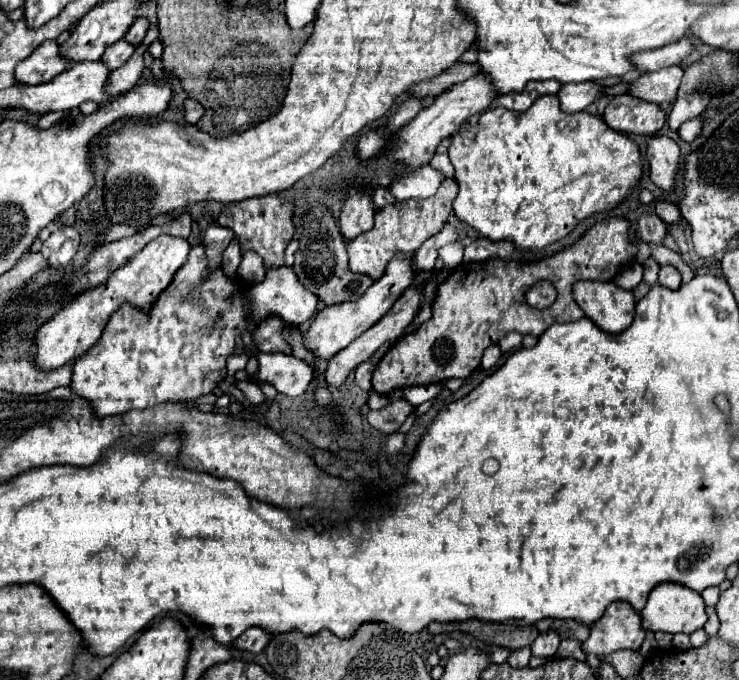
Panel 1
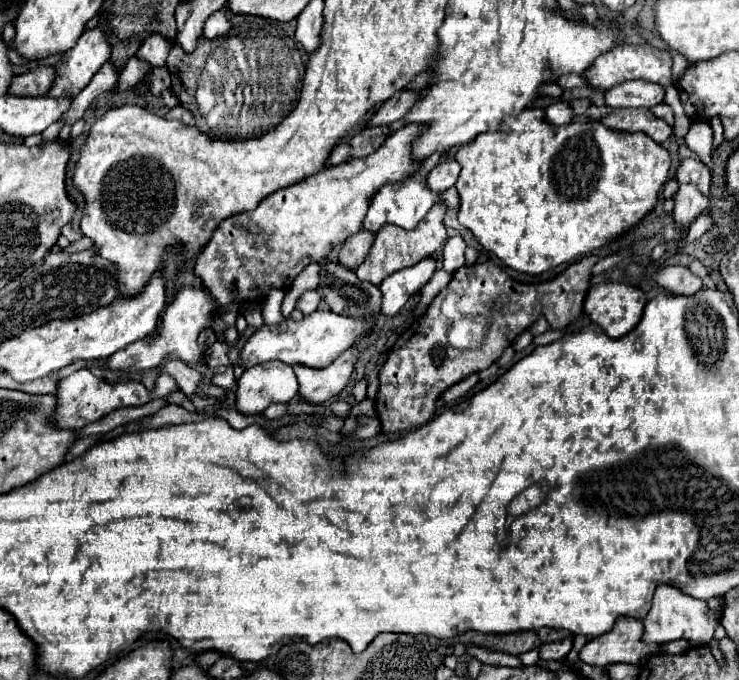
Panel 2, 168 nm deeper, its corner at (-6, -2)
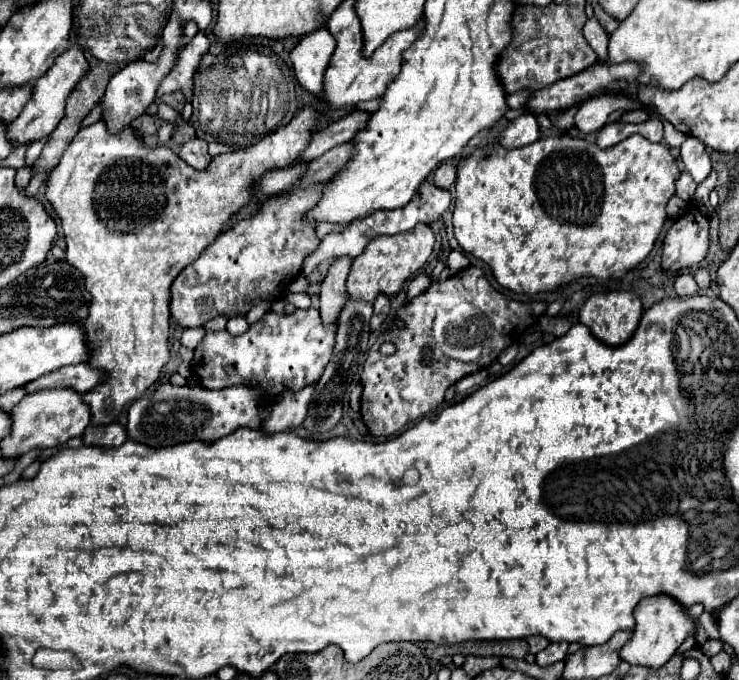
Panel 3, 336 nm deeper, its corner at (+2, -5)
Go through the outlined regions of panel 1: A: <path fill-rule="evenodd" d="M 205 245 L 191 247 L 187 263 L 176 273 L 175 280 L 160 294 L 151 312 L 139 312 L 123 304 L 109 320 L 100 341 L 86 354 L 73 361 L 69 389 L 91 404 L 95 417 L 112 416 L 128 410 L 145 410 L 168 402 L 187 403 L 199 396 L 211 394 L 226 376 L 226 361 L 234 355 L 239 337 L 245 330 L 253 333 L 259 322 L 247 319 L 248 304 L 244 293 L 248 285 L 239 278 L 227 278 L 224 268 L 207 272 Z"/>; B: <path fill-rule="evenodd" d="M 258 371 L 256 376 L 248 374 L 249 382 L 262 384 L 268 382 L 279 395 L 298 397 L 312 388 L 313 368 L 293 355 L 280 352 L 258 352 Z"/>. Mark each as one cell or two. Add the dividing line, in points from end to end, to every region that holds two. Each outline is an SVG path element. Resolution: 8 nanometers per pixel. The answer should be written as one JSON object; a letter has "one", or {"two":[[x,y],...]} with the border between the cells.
{"A":"one","B":"one"}

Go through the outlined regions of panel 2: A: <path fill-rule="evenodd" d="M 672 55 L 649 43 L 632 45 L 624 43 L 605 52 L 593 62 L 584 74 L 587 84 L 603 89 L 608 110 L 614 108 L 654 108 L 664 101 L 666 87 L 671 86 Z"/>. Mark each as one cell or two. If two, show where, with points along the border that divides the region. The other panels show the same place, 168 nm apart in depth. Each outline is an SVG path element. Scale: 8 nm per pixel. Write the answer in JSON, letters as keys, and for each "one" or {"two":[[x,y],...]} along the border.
{"A":{"two":[[665,87],[645,79],[627,79],[621,83],[616,83],[606,91]]}}

